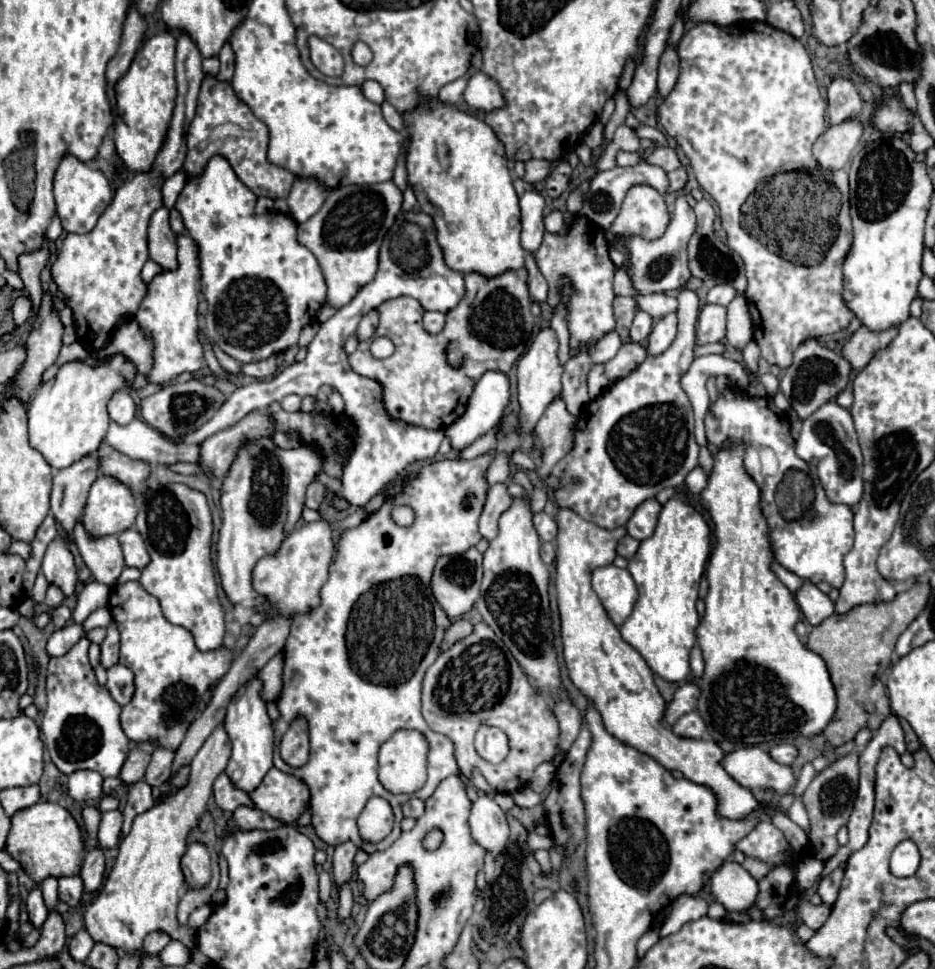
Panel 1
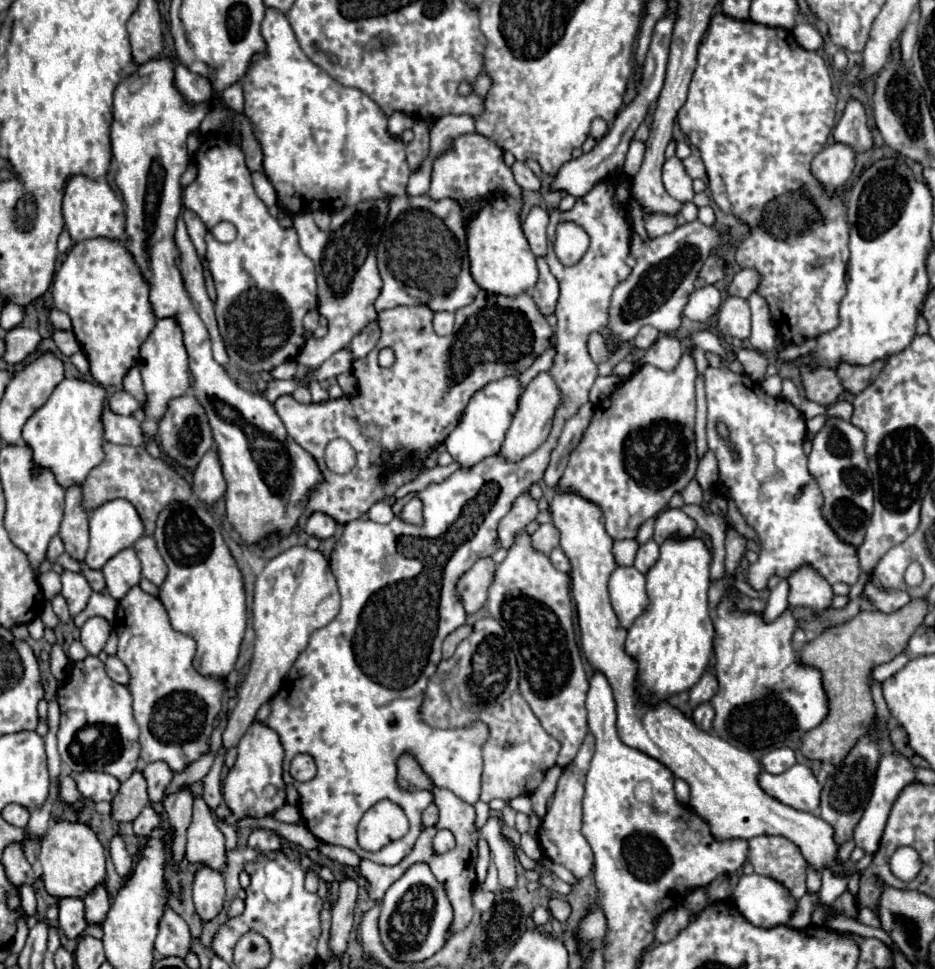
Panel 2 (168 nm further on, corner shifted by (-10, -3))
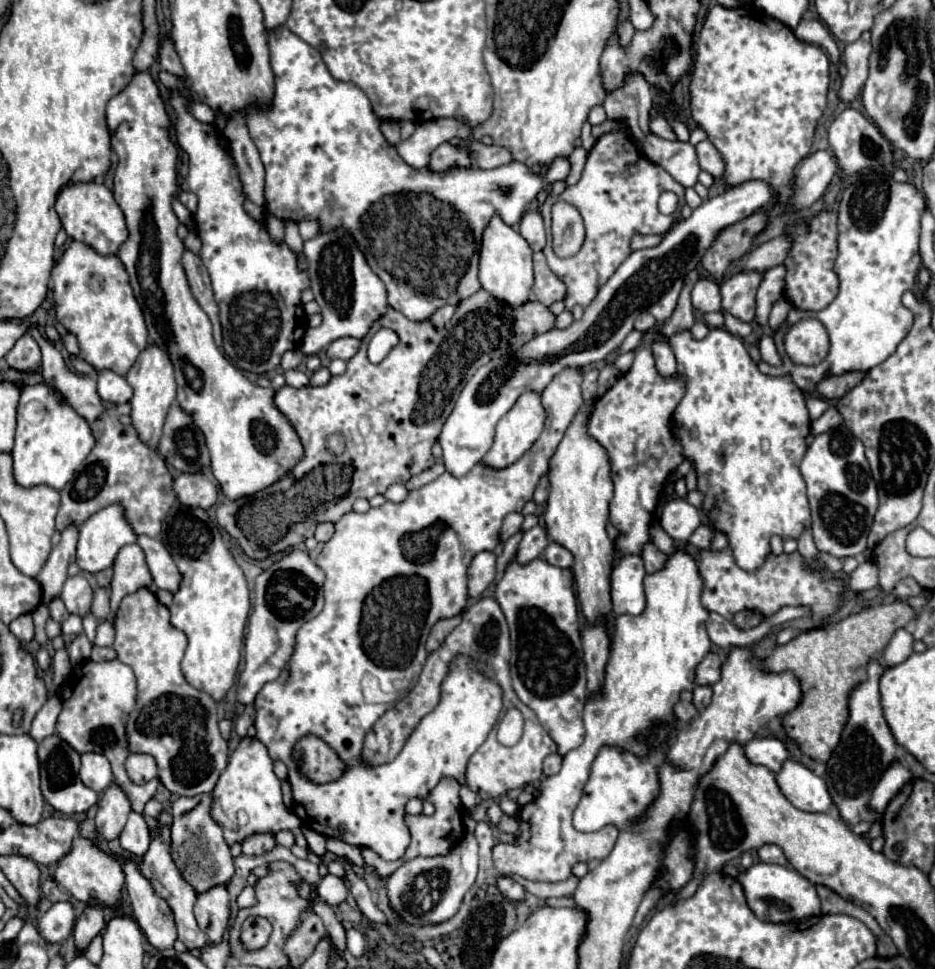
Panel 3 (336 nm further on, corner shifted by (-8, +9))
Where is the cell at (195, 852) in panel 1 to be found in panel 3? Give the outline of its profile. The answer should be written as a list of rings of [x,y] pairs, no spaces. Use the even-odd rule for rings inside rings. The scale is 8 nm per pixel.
[[[218,884],[218,888],[210,888],[210,892],[196,894],[194,914],[196,914],[198,926],[208,936],[208,940],[220,942],[220,938],[228,926],[228,918],[230,918],[226,886]]]

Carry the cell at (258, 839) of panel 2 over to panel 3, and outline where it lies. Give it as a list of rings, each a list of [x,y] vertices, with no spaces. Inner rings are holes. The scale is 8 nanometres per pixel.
[[[254,834],[242,842],[242,852],[248,856],[256,856],[272,850],[274,846],[276,846],[276,840],[272,834]]]

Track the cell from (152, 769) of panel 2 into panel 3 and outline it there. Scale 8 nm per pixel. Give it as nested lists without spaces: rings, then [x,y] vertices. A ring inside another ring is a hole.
[[[130,754],[126,760],[126,770],[134,784],[146,784],[158,774],[156,760],[150,754]]]

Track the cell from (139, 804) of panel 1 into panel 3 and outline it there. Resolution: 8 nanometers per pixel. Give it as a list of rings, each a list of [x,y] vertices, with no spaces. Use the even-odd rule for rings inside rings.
[[[130,812],[128,822],[120,834],[120,844],[130,854],[146,854],[150,846],[150,828],[140,812]]]

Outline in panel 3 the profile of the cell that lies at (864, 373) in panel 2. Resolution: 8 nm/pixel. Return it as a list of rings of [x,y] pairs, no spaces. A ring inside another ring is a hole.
[[[844,372],[840,376],[826,376],[818,384],[816,390],[820,392],[820,396],[826,396],[828,400],[842,398],[846,392],[850,392],[854,386],[858,386],[864,376],[866,376],[866,372]]]

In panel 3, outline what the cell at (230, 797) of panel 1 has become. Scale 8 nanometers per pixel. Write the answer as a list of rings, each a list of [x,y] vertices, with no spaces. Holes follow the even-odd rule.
[[[246,706],[246,710],[244,710],[244,714],[234,722],[234,732],[238,734],[238,736],[246,736],[246,730],[248,730],[248,726],[254,722],[254,710],[252,710],[252,706]]]

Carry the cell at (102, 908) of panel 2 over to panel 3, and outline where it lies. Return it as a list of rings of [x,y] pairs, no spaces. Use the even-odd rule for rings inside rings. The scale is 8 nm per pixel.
[[[88,904],[86,910],[82,912],[82,916],[78,918],[74,932],[72,932],[76,948],[84,950],[90,944],[90,940],[102,932],[104,926],[106,926],[106,920],[104,920],[102,904]]]

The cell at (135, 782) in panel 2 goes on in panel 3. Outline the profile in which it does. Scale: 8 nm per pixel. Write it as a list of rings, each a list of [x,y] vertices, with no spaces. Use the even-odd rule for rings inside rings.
[[[118,784],[106,788],[104,796],[98,802],[98,814],[96,814],[96,828],[100,838],[102,840],[116,838],[122,832],[130,812],[132,804],[126,792]]]

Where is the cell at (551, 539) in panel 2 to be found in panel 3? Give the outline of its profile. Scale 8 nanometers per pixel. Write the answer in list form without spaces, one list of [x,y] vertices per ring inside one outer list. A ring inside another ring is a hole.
[[[534,526],[530,530],[524,532],[522,536],[522,542],[518,546],[518,552],[516,552],[516,560],[520,564],[526,564],[534,558],[540,558],[544,548],[548,546],[548,536],[546,536],[546,528],[544,526]]]

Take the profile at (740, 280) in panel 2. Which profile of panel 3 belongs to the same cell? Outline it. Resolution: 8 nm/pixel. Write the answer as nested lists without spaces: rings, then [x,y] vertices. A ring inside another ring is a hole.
[[[778,236],[762,246],[756,246],[746,260],[744,272],[766,272],[778,264],[784,262],[786,254],[790,250],[790,238],[788,236]]]

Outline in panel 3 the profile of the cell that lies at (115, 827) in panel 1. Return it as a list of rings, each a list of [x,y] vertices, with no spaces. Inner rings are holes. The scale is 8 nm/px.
[[[120,856],[120,866],[126,876],[128,900],[148,942],[158,950],[170,948],[176,942],[176,920],[170,906],[150,888],[150,880],[138,872],[136,858]]]

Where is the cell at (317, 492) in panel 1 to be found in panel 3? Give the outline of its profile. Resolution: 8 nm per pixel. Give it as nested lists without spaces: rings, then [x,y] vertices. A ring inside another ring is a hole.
[[[322,522],[322,524],[316,526],[316,534],[314,534],[314,536],[316,536],[318,542],[326,542],[326,540],[332,538],[332,534],[334,534],[334,524]]]

